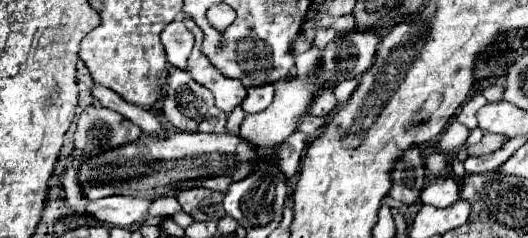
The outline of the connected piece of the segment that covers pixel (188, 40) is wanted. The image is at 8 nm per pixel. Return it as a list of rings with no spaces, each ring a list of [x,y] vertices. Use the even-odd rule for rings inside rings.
[[[173,21],[161,33],[161,43],[167,51],[167,59],[177,69],[187,69],[187,59],[195,45],[193,33],[185,27],[183,21]]]

